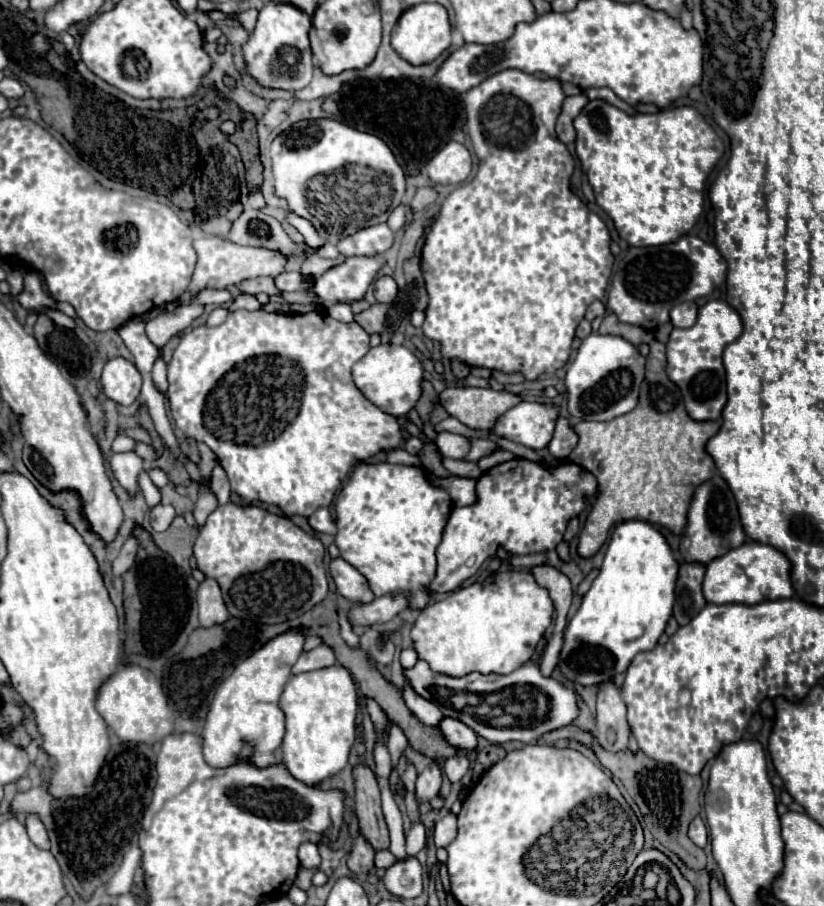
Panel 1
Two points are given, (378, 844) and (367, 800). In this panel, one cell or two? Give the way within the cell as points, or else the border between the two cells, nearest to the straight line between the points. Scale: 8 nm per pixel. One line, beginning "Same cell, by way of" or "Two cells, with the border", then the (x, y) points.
Same cell, by way of (372, 823)

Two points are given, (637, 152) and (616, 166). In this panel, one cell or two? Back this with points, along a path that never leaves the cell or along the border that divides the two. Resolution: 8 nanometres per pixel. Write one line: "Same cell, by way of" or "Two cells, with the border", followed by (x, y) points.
Same cell, by way of (627, 149), (621, 155)

